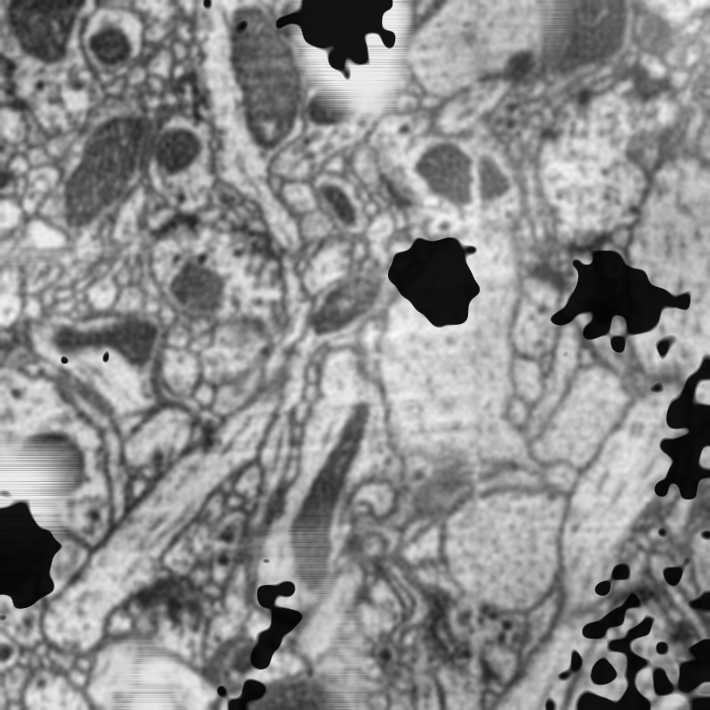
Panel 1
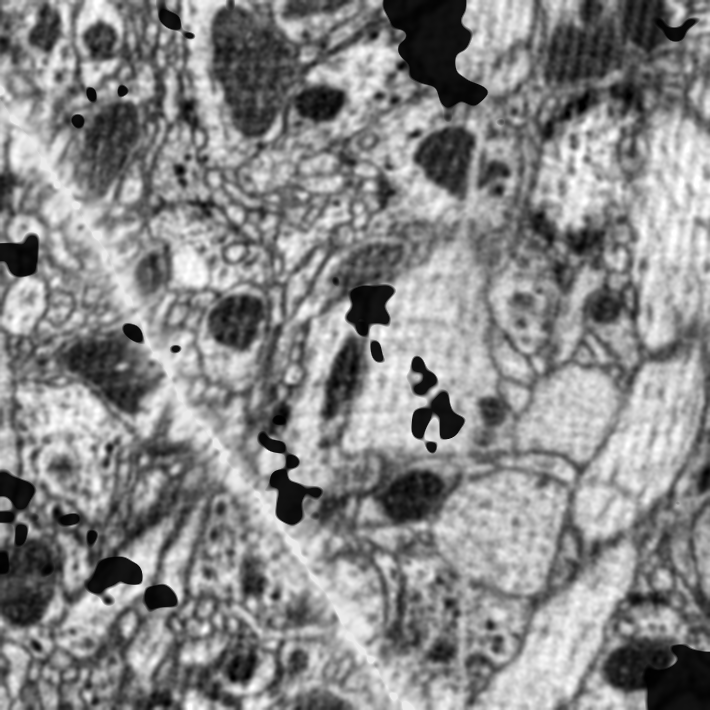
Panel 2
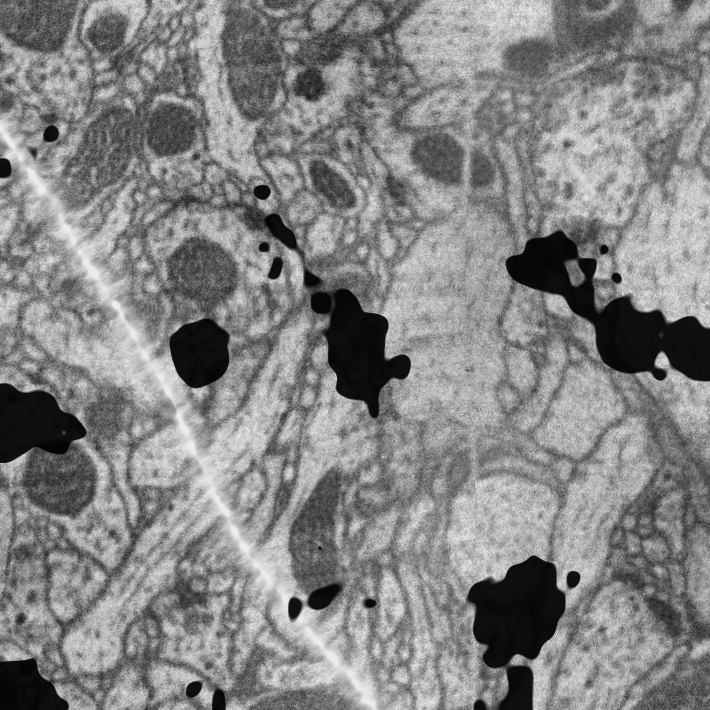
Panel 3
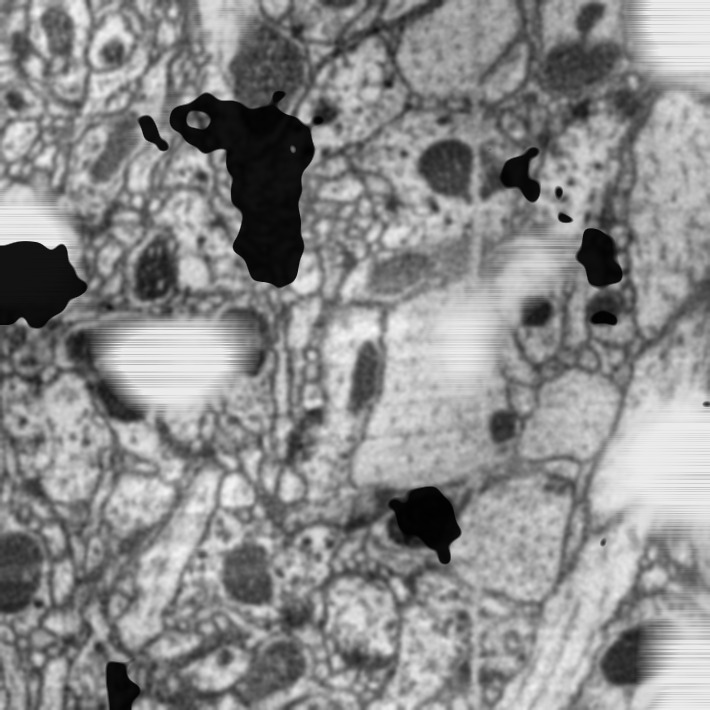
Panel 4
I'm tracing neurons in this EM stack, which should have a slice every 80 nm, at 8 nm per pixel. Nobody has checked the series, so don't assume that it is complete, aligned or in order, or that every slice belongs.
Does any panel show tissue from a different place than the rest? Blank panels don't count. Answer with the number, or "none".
none

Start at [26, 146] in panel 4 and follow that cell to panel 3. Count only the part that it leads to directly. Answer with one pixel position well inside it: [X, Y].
[7, 109]

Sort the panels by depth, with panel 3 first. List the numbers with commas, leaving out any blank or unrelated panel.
3, 1, 2, 4

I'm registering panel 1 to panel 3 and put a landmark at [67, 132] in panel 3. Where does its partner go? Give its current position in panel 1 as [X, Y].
[67, 144]

